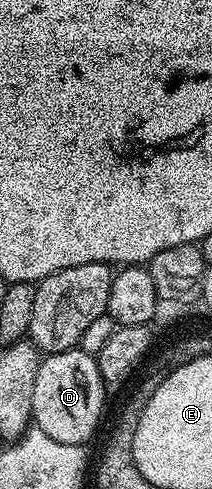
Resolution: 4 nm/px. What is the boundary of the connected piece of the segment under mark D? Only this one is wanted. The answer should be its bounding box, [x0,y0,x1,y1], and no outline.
[32,349,106,444]

